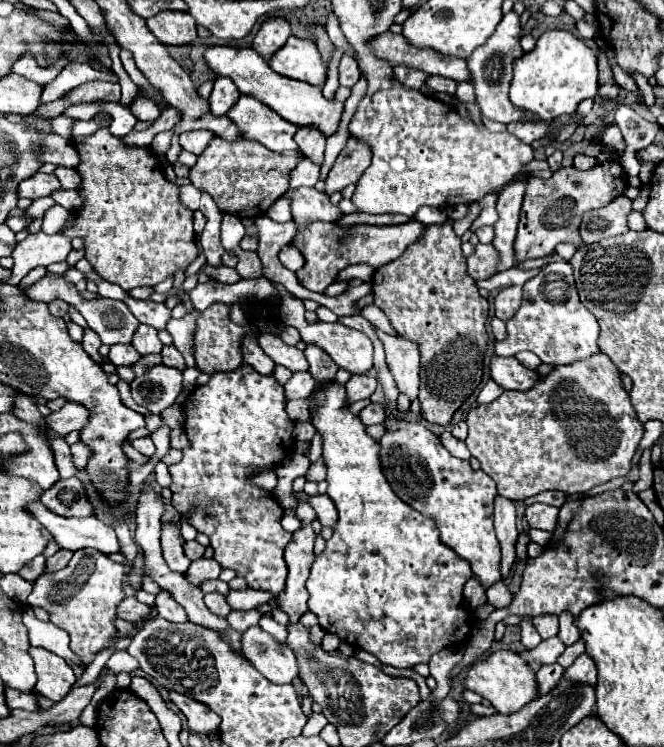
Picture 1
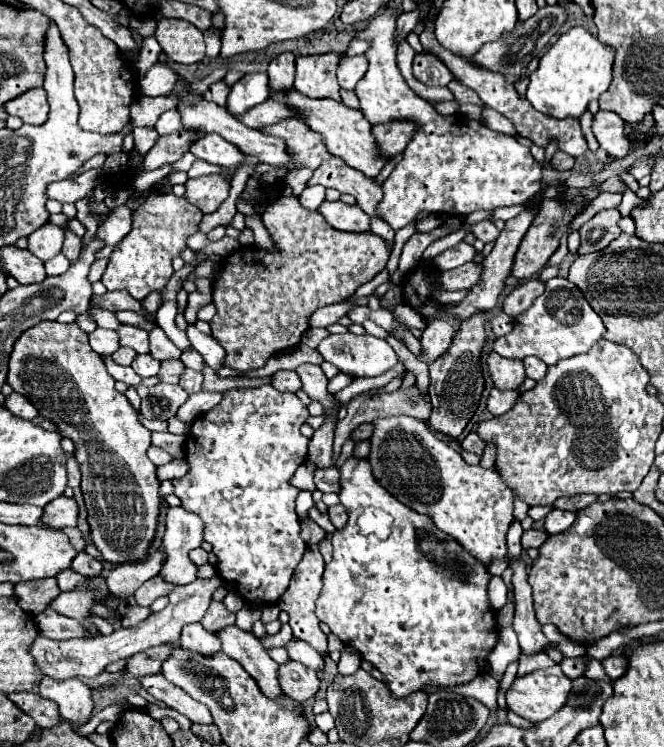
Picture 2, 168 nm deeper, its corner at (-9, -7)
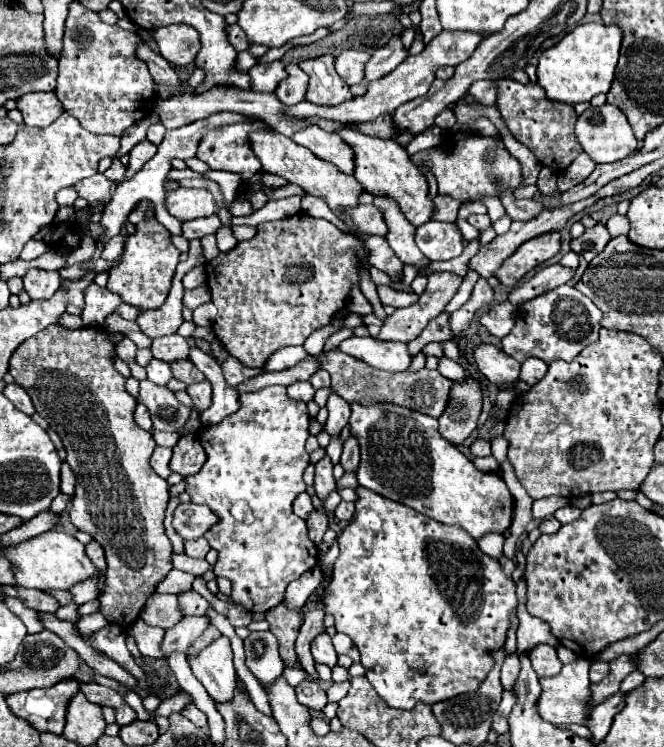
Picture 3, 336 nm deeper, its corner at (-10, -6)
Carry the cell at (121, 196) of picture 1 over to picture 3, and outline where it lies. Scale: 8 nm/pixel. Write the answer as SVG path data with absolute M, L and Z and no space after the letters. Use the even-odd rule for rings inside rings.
M142 220L136 226L136 232L126 238L122 262L108 272L108 290L118 294L122 302L136 306L140 312L156 310L166 302L166 296L172 288L172 278L178 266L180 250L170 242L168 230L156 220Z

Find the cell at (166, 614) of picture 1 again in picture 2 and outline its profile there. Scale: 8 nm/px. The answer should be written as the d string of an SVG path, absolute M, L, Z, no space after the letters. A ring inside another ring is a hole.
M189 623L187 627L183 627L181 631L181 639L179 639L181 647L199 653L199 655L213 655L217 651L221 651L221 643L215 635L207 633L207 629L201 623Z

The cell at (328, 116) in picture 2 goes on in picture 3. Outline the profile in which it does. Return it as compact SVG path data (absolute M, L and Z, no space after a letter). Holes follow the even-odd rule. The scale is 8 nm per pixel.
M344 128L336 132L340 138L344 138L356 154L356 180L364 186L366 192L370 194L384 194L386 198L392 198L404 218L408 218L408 222L412 222L412 226L420 226L428 220L432 220L434 214L434 202L428 198L428 182L424 178L424 174L420 172L420 168L410 162L410 154L396 144L396 140L382 140L376 136L366 136L358 130L352 128Z

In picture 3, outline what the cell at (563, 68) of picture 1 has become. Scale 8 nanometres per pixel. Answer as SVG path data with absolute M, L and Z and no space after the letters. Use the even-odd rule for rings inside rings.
M580 24L572 32L568 32L558 44L544 50L538 60L538 84L546 90L546 96L556 102L566 104L578 104L578 102L590 102L596 94L608 92L610 84L614 80L614 70L618 64L622 44L622 30L618 26L606 26L606 24Z

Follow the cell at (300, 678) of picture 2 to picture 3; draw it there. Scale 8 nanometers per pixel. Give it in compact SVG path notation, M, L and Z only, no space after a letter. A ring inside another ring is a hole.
M304 680L304 682L296 688L296 696L298 696L298 702L304 704L306 708L310 708L310 710L322 712L322 708L328 704L326 692L324 692L324 690L320 688L320 684L314 682L314 680Z

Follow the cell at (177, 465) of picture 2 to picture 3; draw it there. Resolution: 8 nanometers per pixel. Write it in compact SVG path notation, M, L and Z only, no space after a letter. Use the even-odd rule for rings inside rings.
M184 434L178 444L174 446L174 456L170 460L170 468L178 474L192 476L196 474L206 462L206 452L196 434Z

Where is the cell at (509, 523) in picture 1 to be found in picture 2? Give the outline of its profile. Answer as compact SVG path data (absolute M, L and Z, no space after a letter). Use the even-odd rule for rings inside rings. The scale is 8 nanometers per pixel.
M521 557L509 559L509 569L513 571L513 587L515 587L515 621L513 629L519 635L519 645L523 653L537 653L549 643L541 633L541 625L533 613L531 585L527 583L527 567Z

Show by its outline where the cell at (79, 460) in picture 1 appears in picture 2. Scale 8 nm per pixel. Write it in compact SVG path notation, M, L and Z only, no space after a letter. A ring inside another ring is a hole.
M75 457L67 459L67 475L69 475L69 487L81 485L81 471L79 471L79 463Z

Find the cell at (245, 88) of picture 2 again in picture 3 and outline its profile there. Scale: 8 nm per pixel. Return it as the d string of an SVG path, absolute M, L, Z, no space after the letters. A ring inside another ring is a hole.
M276 60L270 64L256 64L248 74L252 78L254 92L274 92L278 82L288 76L286 64L282 60Z

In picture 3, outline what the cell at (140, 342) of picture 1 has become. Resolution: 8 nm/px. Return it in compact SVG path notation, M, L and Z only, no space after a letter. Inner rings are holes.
M170 334L156 338L152 342L152 354L158 360L174 362L174 360L186 360L188 358L188 340L180 334Z

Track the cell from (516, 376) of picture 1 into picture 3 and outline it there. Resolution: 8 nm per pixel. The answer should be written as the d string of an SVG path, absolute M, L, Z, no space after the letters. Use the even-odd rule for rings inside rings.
M478 344L474 348L474 364L496 386L516 382L520 374L520 364L494 344Z

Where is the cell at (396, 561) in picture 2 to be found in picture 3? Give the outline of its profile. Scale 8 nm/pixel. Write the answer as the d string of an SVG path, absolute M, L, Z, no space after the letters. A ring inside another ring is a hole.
M362 486L356 488L358 492L358 500L355 501L355 514L350 522L350 526L344 528L344 532L338 536L340 540L340 556L334 564L334 576L328 588L328 594L324 598L326 604L326 614L334 616L336 620L336 630L342 634L348 634L354 642L354 646L360 652L360 664L366 668L366 678L368 682L374 686L374 690L378 692L378 696L392 708L398 710L412 710L418 702L424 704L436 704L436 702L444 702L448 698L454 698L458 694L464 692L472 692L478 690L480 682L484 682L484 678L488 676L488 672L492 670L492 666L496 664L494 660L494 652L500 650L506 642L508 630L510 630L510 616L512 612L518 608L518 596L516 596L516 584L512 580L512 574L504 574L502 566L496 558L484 554L476 540L466 532L460 530L460 526L446 526L442 522L436 522L404 504L392 502L376 492L368 492Z

